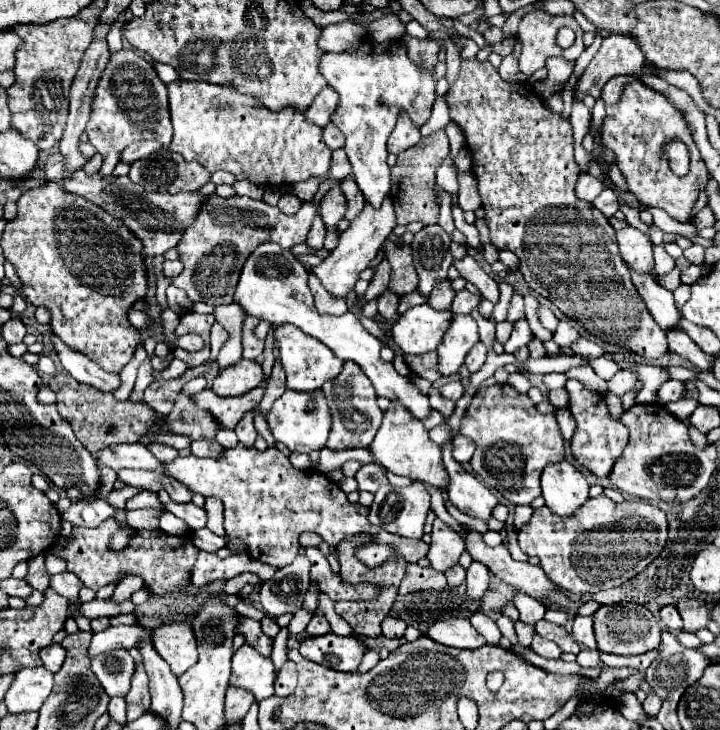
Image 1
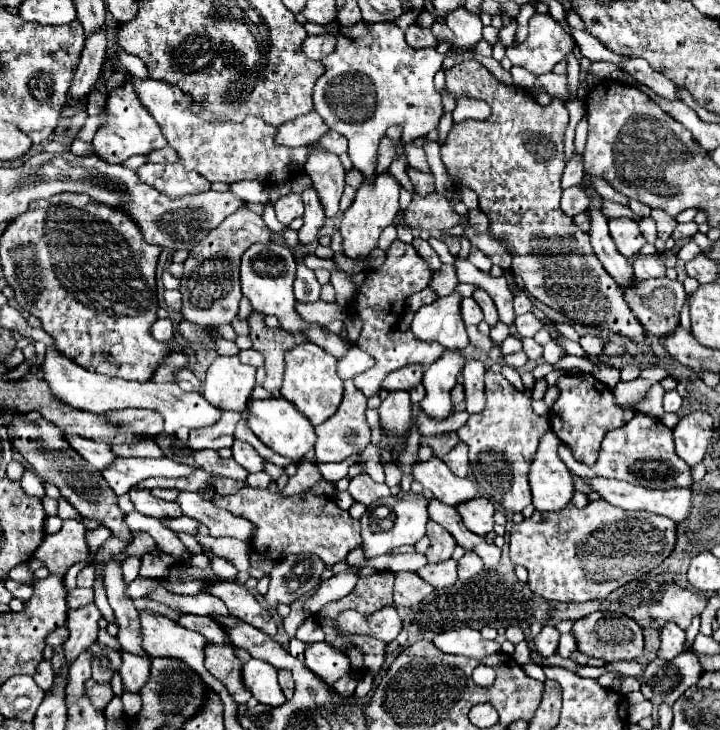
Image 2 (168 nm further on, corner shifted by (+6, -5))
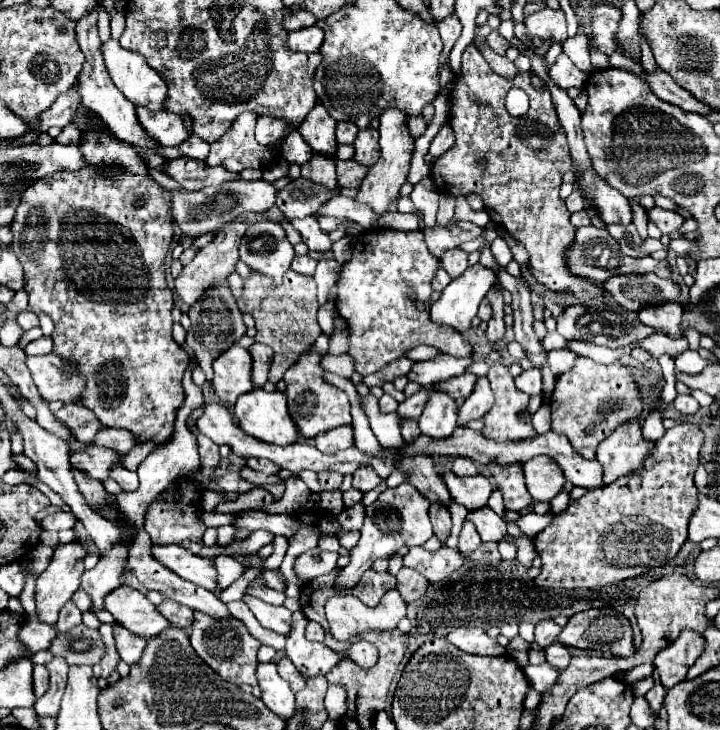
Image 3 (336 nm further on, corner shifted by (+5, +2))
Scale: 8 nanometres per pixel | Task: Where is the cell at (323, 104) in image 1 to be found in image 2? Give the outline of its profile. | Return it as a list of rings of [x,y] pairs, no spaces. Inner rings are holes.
[[[311,110],[305,116],[281,124],[277,128],[277,142],[283,142],[283,146],[317,144],[327,130],[329,128],[325,126],[325,122],[321,122],[321,116],[315,110]]]

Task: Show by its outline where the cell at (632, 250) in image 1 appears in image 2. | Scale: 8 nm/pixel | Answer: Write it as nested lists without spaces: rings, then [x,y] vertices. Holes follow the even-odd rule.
[[[631,218],[611,220],[609,230],[611,230],[611,238],[617,244],[617,250],[625,258],[635,258],[639,254],[639,250],[647,244],[647,240],[643,238],[643,234],[639,232],[637,224]]]

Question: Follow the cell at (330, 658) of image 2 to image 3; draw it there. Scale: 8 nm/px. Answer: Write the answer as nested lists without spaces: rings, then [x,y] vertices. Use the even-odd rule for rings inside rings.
[[[295,611],[292,614],[292,633],[288,635],[286,655],[296,665],[296,669],[304,677],[326,675],[334,663],[338,663],[338,655],[330,651],[324,643],[312,643],[304,637],[304,630],[308,623],[304,613]]]

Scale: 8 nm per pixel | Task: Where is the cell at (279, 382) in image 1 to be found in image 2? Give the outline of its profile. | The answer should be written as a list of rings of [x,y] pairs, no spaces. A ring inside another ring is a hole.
[[[253,312],[249,318],[249,328],[251,328],[251,342],[257,352],[265,356],[265,390],[269,390],[273,396],[279,396],[281,380],[283,380],[283,354],[289,346],[295,346],[297,342],[305,342],[305,338],[297,338],[291,334],[285,334],[283,330],[267,328],[263,324],[263,316]]]

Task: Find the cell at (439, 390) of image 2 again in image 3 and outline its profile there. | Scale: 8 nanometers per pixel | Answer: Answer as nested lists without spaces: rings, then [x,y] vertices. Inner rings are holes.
[[[434,391],[430,401],[426,403],[424,413],[418,419],[420,431],[432,439],[446,439],[456,429],[456,403],[450,395],[442,395],[442,391]]]

